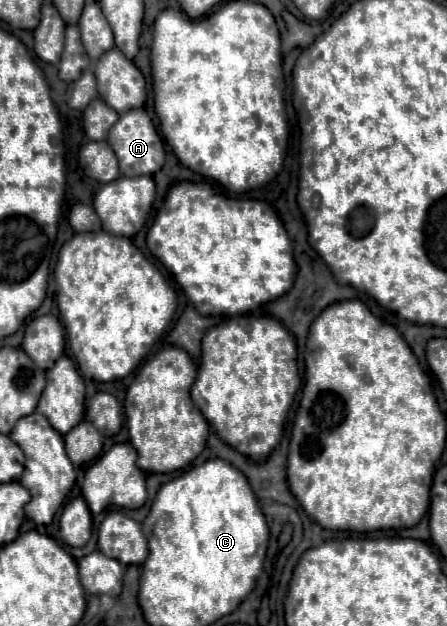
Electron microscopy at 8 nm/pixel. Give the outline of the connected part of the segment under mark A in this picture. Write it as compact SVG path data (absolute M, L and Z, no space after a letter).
M140 108L140 110L130 110L120 116L120 120L110 128L108 134L108 144L112 146L118 162L120 162L120 172L124 176L140 176L140 174L154 174L162 168L164 164L164 144L162 138L158 136L150 116Z

